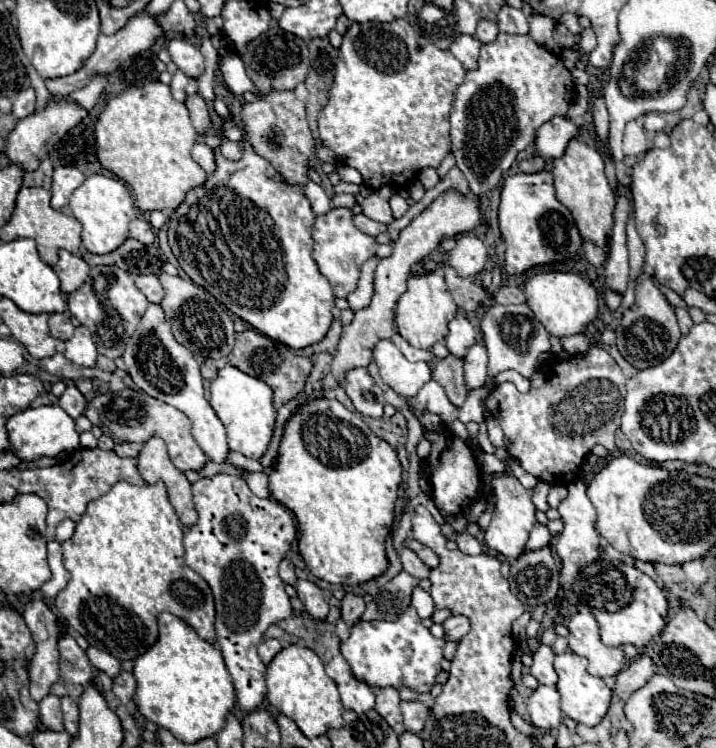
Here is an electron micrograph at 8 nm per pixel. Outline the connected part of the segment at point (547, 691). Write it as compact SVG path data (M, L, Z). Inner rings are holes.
M538 685L536 691L528 699L528 713L532 717L532 723L540 729L556 729L562 721L560 711L560 693L556 687Z

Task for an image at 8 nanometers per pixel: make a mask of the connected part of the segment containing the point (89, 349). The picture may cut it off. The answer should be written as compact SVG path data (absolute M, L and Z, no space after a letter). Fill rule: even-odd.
M76 327L74 335L64 343L64 355L82 367L94 367L96 365L96 345L90 337L90 331L86 327Z

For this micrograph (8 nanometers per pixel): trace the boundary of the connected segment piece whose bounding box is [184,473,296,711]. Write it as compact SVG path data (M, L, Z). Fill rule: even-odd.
M218 473L212 477L198 479L192 485L192 501L198 511L198 523L184 533L184 549L186 549L184 561L212 589L214 607L216 607L216 621L214 621L216 639L220 643L224 663L234 679L238 705L240 705L240 709L250 711L262 703L264 693L266 693L266 683L264 683L266 665L260 661L260 657L256 653L256 649L262 641L262 635L272 623L278 623L292 615L290 597L286 595L284 583L278 577L278 565L290 551L290 545L296 537L292 511L272 499L256 497L248 489L248 485L242 477L228 475L228 473Z

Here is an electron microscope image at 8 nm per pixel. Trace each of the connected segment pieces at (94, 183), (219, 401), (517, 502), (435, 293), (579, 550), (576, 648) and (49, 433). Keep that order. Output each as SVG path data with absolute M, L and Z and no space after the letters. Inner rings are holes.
M90 175L86 181L72 193L70 209L74 217L82 223L82 245L94 255L104 255L118 249L128 239L128 223L136 217L134 199L126 183L118 177Z
M226 365L210 385L210 405L226 427L230 451L238 451L250 459L260 459L266 453L274 431L276 411L272 407L272 389L264 381Z
M490 475L490 485L492 485L494 495L496 495L496 507L494 507L492 521L490 521L490 525L486 529L486 535L484 535L486 547L502 553L506 559L516 559L524 551L528 535L530 535L530 529L536 523L536 517L534 517L536 507L530 501L530 493L512 475L510 477Z
M438 271L412 275L408 279L408 291L398 299L396 305L396 327L398 333L414 347L430 349L436 341L442 341L448 333L448 321L458 313L458 305L450 297L444 275Z
M574 479L574 481L568 483L568 497L558 505L558 511L560 511L560 517L564 521L562 537L556 543L556 551L558 551L558 555L564 563L562 573L560 573L560 583L570 585L574 581L578 569L596 561L598 555L600 555L600 535L594 529L596 511L592 507L590 499L586 497L586 481L584 479Z
M576 613L568 623L568 643L576 655L588 659L588 673L594 677L616 675L624 667L624 651L600 641L598 623L592 613Z
M42 405L30 407L6 423L8 441L12 445L12 453L22 461L36 461L40 457L56 457L62 451L76 451L80 447L80 439L76 433L76 423L68 417L68 413L60 405Z

